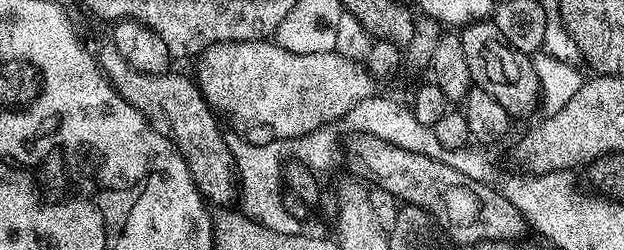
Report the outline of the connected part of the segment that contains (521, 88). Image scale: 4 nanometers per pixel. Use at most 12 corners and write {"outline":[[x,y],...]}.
{"outline":[[491,19],[458,35],[473,85],[524,116],[541,91],[532,56]]}

